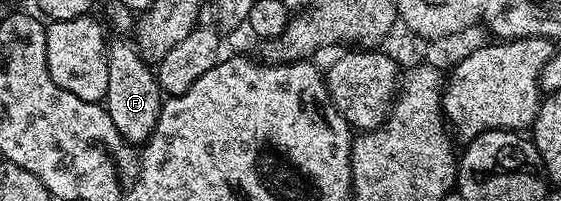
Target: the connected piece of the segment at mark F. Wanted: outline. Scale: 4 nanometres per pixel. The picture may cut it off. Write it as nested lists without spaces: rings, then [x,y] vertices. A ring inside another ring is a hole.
[[[114,39],[109,42],[106,51],[108,91],[104,104],[108,115],[112,115],[112,123],[116,123],[118,134],[131,145],[138,147],[149,139],[156,127],[156,119],[160,119],[164,94],[162,88],[158,86],[155,70],[137,48],[128,42],[130,41],[126,39]]]

